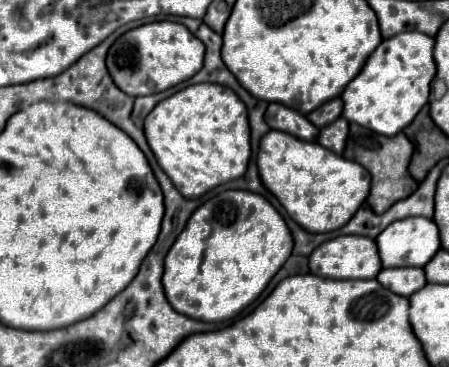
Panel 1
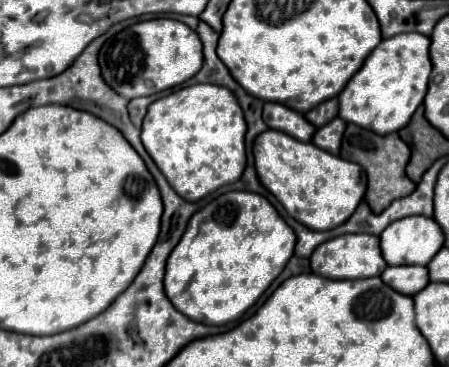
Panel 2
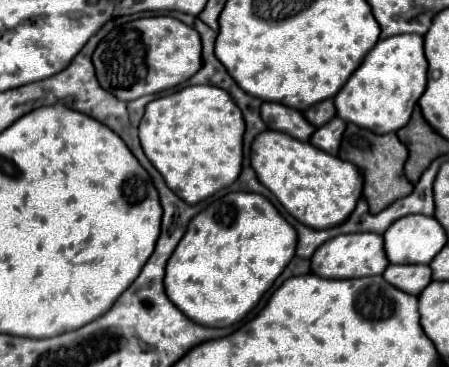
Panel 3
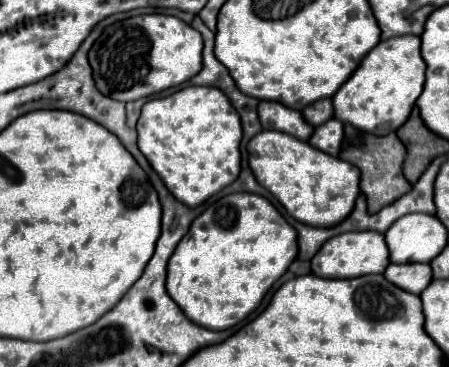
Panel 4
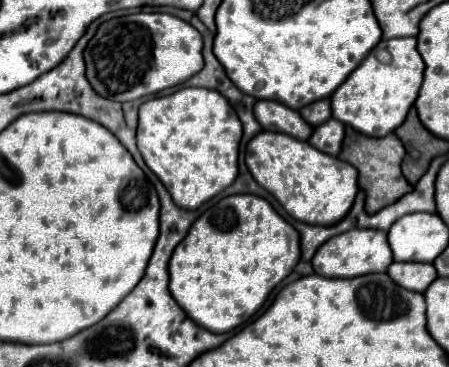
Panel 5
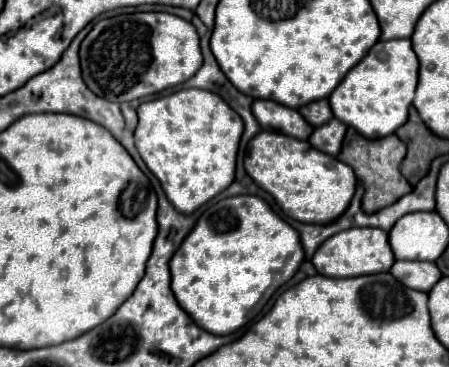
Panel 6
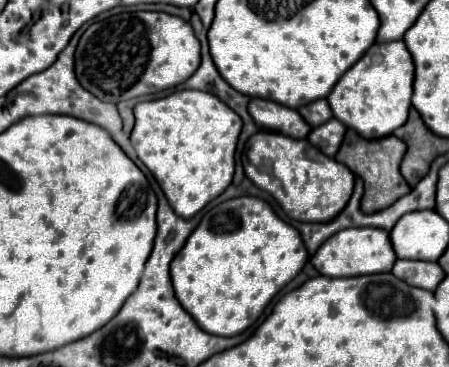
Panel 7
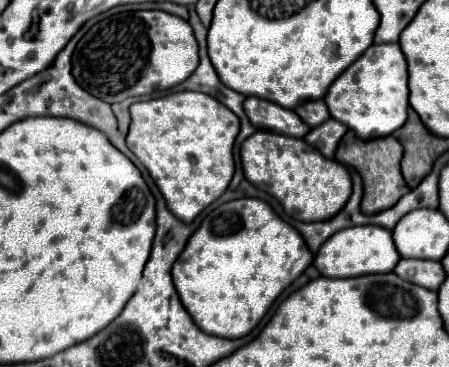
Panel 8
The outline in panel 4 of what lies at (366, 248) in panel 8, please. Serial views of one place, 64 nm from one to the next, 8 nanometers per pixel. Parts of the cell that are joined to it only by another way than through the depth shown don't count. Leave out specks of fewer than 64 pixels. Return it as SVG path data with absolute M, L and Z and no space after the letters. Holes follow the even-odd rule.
M346 232L330 238L312 258L312 272L322 278L358 278L366 274L382 274L390 264L388 246L380 232Z

